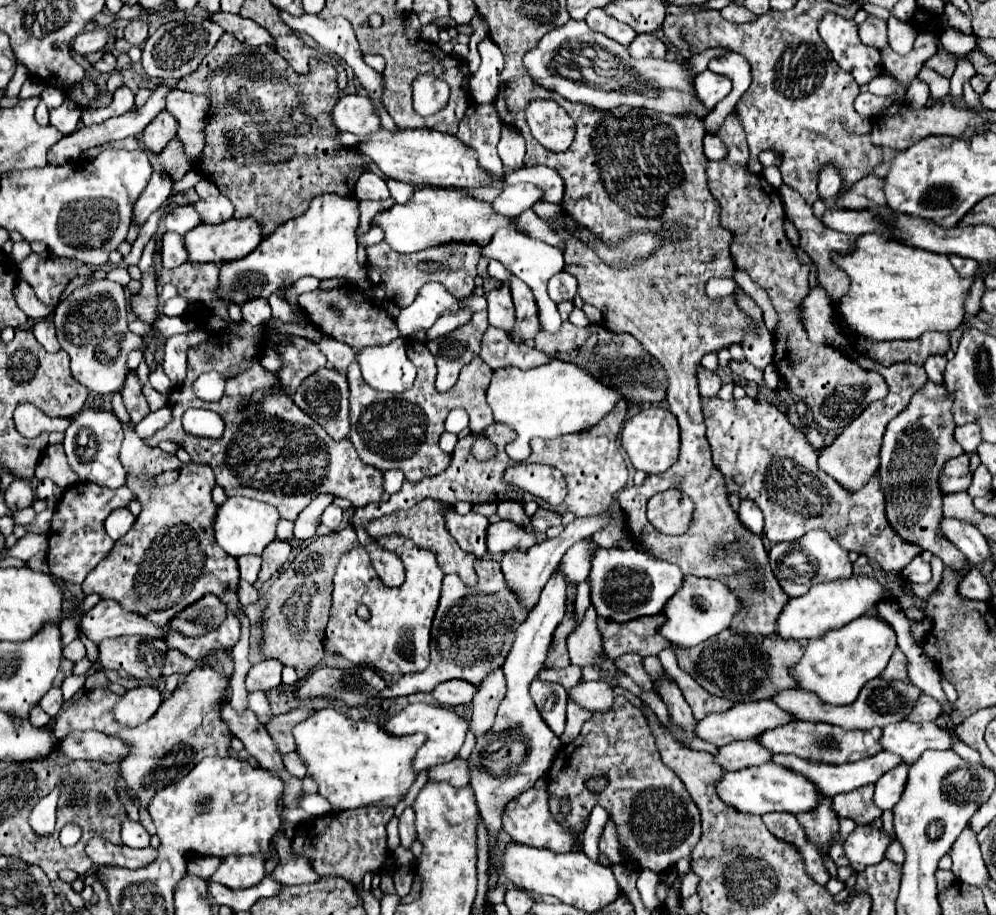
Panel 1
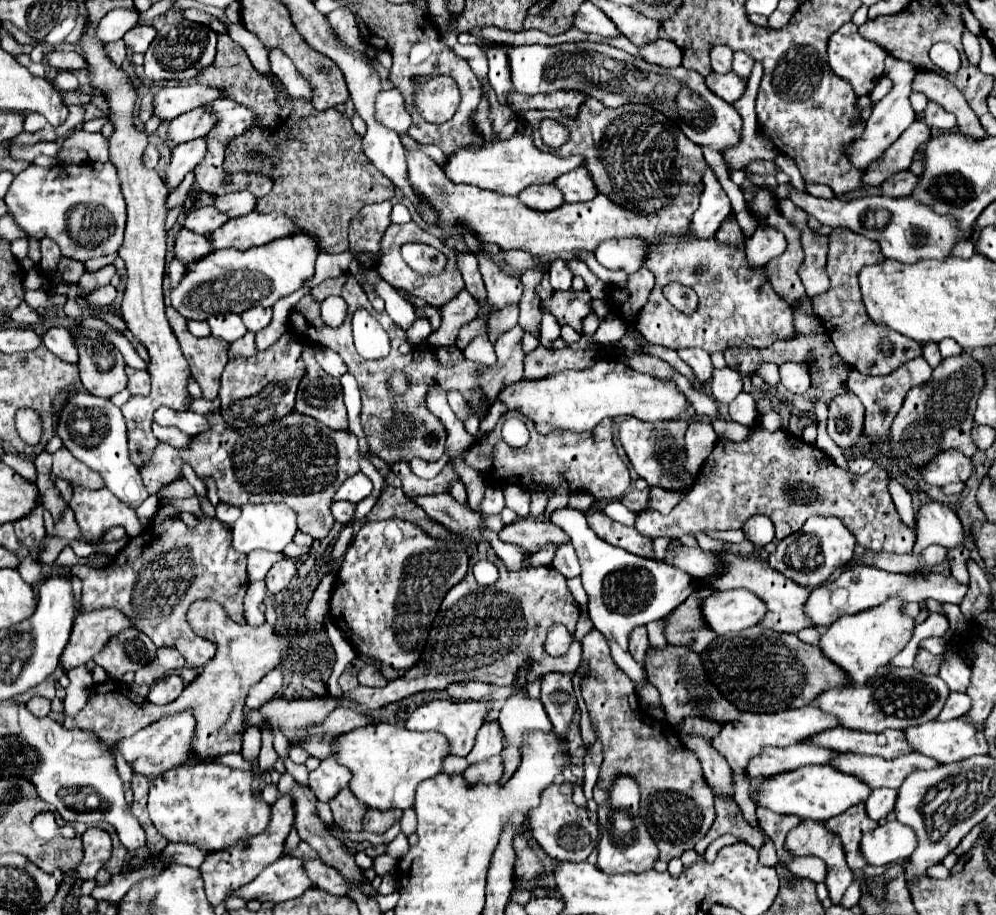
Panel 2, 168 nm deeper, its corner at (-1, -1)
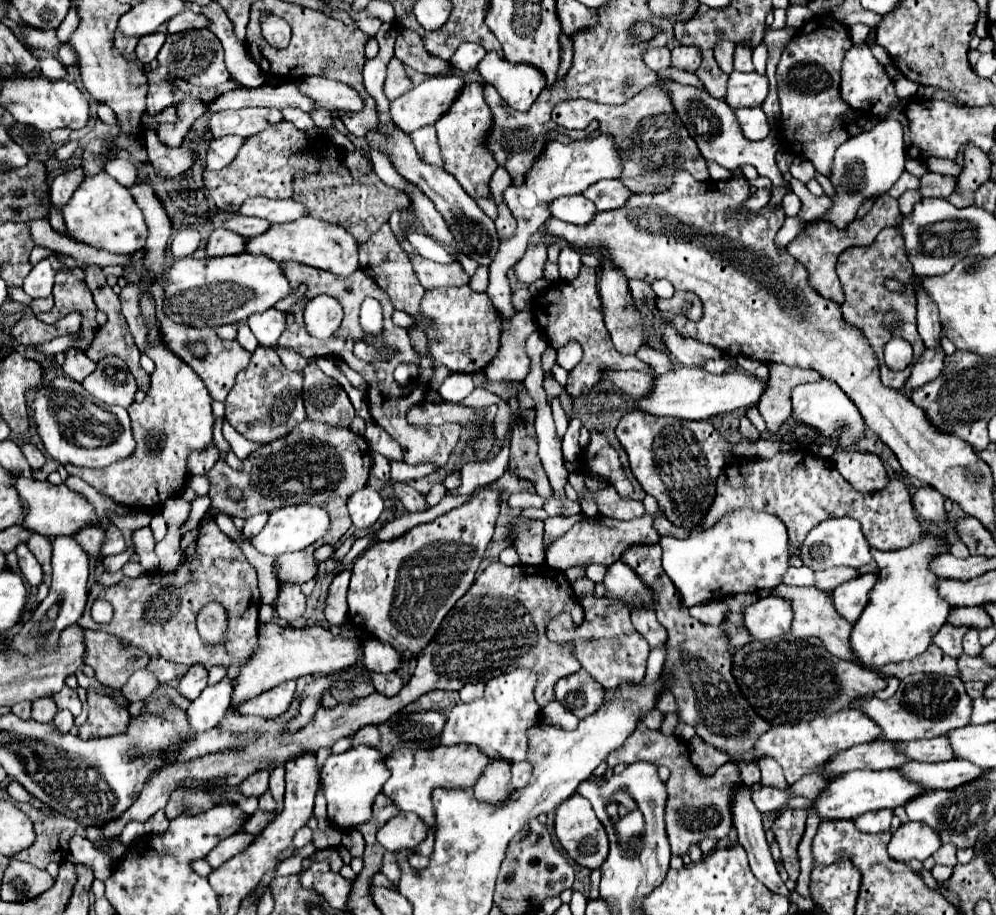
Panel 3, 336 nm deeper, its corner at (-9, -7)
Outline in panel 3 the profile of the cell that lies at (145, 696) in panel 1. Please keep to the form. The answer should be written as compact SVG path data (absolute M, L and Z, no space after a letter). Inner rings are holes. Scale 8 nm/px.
M193 665L193 667L189 667L189 671L181 677L177 691L179 691L185 699L195 701L205 687L207 687L207 671L201 669L199 665Z

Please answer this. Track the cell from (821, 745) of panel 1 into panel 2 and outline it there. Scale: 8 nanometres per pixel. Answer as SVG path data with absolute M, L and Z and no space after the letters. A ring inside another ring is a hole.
M835 727L823 731L809 739L809 743L819 743L823 747L841 751L841 753L863 753L863 755L879 755L885 759L893 759L905 753L913 753L913 747L905 743L903 731L887 729L883 733L865 733L853 731L845 727Z

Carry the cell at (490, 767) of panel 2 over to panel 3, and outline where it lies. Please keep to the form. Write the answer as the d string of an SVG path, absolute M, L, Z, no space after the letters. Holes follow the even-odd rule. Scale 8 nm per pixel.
M527 761L521 763L511 763L511 789L519 789L521 785L525 785L531 777L531 765Z

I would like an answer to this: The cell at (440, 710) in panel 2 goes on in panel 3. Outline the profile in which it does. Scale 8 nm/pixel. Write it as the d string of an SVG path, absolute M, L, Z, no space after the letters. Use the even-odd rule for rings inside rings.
M513 671L501 677L493 677L487 687L485 695L471 703L459 703L447 713L445 727L441 731L441 745L455 745L455 743L469 743L479 747L489 759L507 759L507 761L523 761L527 753L525 729L535 723L539 715L539 705L533 699L535 687L535 673L531 671Z

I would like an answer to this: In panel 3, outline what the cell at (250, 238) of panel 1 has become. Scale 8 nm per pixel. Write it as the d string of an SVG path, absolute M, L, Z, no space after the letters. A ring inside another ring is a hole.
M301 217L291 223L271 225L265 233L245 239L245 251L255 253L255 255L265 253L271 259L281 261L281 263L283 261L297 261L303 265L331 271L335 275L343 275L343 277L351 275L359 267L355 239L343 227L327 223L327 221L319 221L313 217Z

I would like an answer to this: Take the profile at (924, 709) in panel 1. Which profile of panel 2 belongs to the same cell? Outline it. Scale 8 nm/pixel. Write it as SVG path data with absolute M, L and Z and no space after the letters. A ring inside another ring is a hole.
M951 693L949 699L945 701L945 707L943 711L939 713L939 721L949 721L949 719L957 719L957 717L963 717L969 713L969 707L971 707L971 699L969 695L965 693Z

